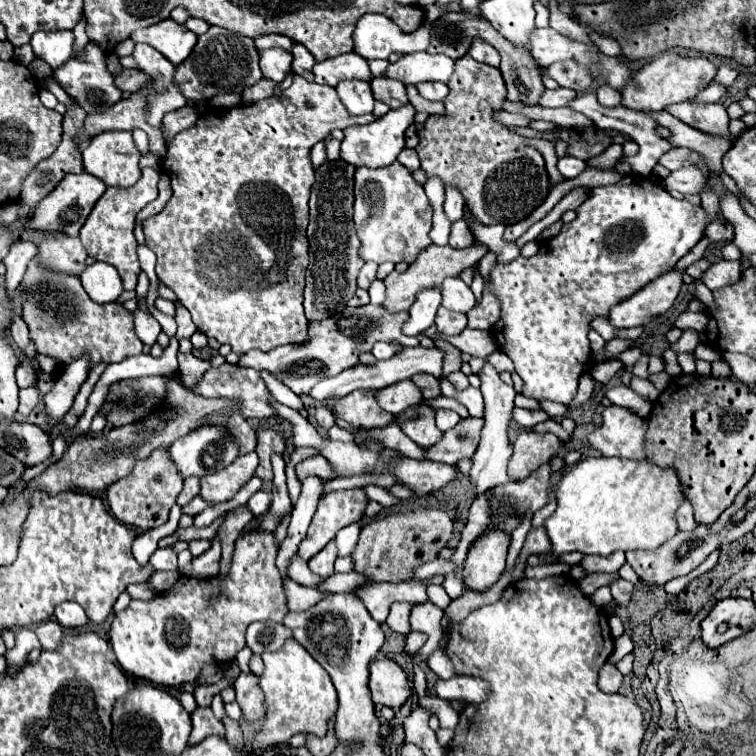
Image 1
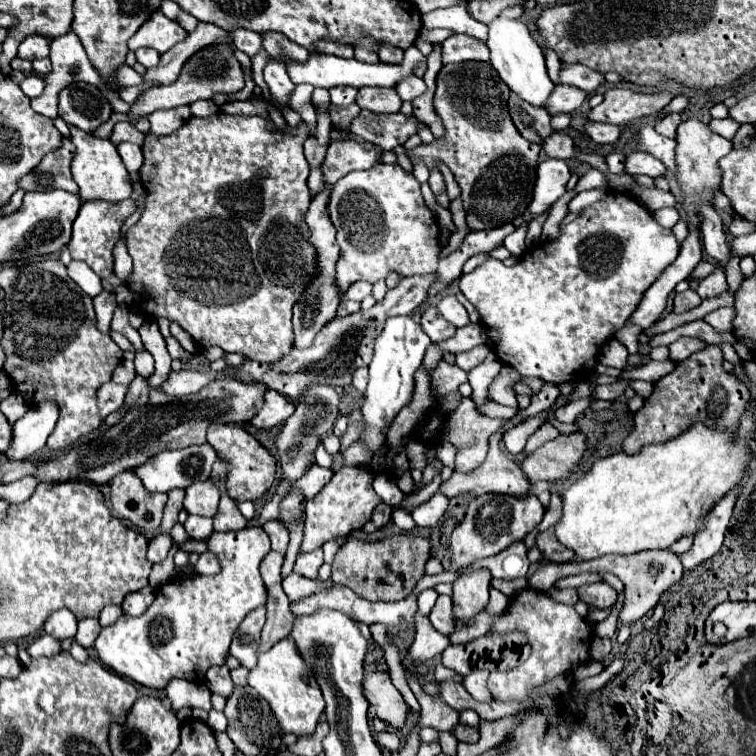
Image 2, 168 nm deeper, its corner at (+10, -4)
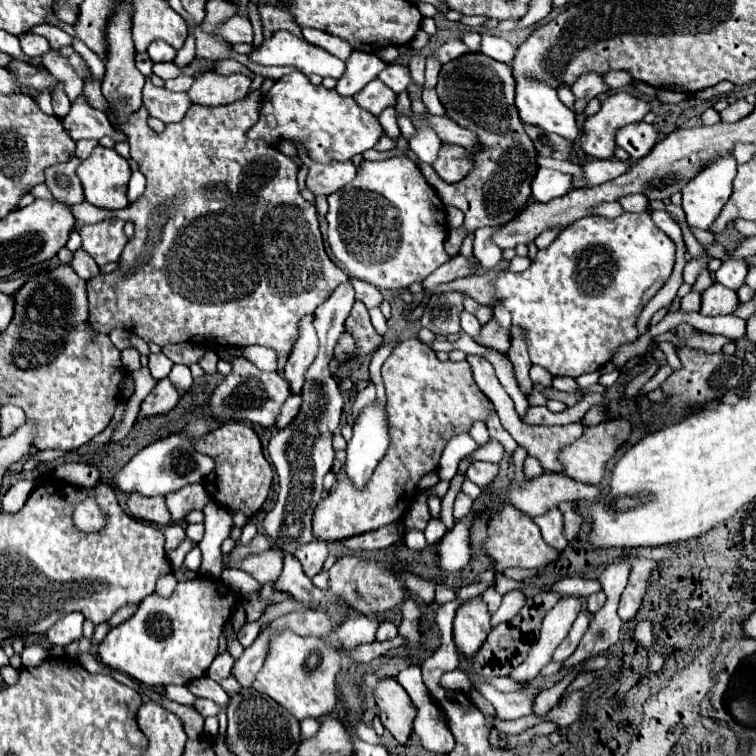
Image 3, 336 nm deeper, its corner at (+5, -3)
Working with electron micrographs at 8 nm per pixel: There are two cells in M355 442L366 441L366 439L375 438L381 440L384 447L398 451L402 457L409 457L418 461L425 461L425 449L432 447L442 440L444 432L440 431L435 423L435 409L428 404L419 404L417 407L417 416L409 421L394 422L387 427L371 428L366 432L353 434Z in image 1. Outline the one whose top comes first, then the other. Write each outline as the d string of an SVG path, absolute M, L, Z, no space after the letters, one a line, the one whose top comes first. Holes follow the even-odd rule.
M419 404L415 418L398 423L402 432L423 449L432 447L444 436L444 432L436 426L435 409L428 404Z
M398 422L388 424L387 427L371 428L369 431L359 432L353 436L355 442L366 441L366 439L371 438L381 440L384 447L398 451L402 457L425 461L425 449L405 435Z

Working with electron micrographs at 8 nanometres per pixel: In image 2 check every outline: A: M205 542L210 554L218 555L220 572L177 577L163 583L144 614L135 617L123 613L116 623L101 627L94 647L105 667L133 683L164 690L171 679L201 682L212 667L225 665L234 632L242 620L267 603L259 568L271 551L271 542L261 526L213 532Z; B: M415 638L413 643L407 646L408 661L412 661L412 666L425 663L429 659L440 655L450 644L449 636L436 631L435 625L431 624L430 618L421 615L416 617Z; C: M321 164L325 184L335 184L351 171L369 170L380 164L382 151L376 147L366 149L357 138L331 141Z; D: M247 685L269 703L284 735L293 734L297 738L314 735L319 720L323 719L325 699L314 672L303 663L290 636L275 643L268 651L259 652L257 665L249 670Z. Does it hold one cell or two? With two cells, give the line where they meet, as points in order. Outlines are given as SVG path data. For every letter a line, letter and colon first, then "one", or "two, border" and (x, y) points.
A: one
B: one
C: one
D: one

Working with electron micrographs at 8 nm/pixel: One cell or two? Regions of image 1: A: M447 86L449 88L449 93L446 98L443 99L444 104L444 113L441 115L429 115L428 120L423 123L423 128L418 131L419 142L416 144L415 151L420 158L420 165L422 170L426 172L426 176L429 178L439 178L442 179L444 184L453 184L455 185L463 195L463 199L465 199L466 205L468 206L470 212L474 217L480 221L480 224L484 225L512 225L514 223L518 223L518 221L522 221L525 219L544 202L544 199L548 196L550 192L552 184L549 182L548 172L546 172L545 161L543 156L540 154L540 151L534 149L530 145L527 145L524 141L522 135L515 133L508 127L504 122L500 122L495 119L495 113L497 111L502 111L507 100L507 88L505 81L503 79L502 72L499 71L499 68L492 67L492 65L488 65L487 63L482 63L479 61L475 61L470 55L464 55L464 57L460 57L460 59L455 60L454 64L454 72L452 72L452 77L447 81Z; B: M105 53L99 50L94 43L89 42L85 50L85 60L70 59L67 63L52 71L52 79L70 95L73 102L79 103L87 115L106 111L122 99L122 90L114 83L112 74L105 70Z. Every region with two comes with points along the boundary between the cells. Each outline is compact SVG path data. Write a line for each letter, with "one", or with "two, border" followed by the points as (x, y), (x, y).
A: one
B: one

